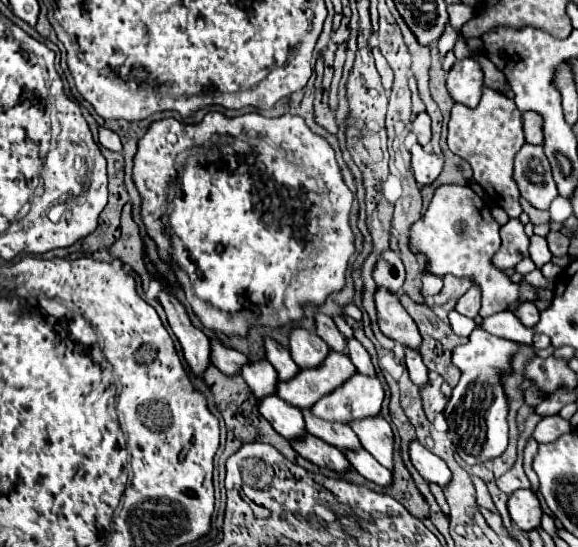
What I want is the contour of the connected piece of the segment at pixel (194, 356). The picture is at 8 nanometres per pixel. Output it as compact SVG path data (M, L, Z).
M162 285L158 299L166 311L166 317L174 335L182 345L188 367L196 377L204 377L204 371L210 367L210 353L212 353L208 337L190 323L186 309L178 299L174 299L174 295L166 289L166 285Z

